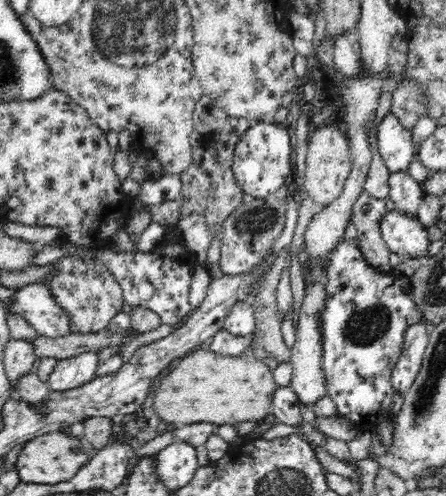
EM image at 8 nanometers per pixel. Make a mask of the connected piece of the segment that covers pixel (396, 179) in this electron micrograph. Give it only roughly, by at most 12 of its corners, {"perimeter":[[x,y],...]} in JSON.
{"perimeter":[[391,172],[395,209],[416,217],[425,196],[407,172]]}

